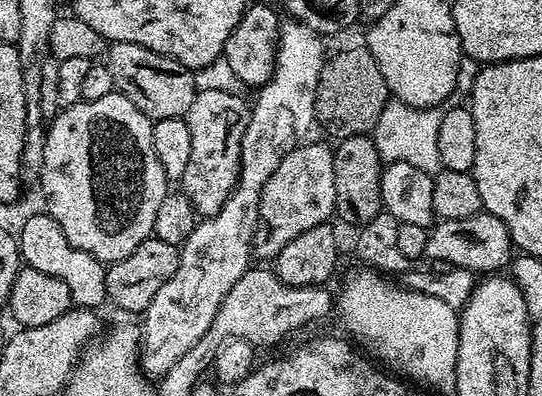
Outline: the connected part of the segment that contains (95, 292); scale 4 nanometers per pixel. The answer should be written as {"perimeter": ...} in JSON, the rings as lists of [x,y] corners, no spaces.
{"perimeter":[[[41,213],[30,216],[18,230],[18,242],[21,260],[27,266],[38,269],[38,273],[50,273],[50,277],[63,281],[66,289],[70,289],[70,297],[77,308],[100,309],[100,306],[105,306],[108,298],[105,264],[90,253],[70,245],[70,241],[66,241],[66,233],[62,233],[52,215]]]}

